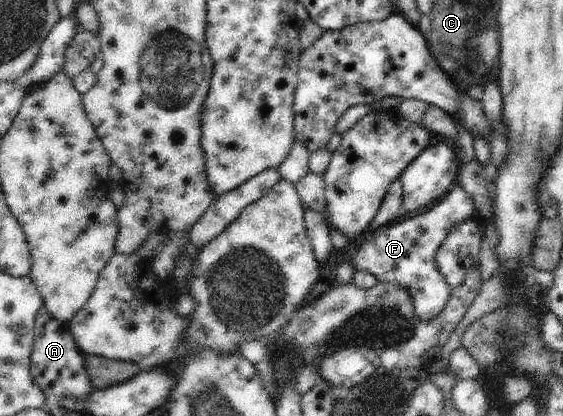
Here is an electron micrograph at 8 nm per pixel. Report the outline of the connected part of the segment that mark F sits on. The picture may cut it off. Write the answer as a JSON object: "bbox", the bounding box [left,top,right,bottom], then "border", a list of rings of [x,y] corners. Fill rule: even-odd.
{"bbox":[352,184,476,322],"border":[[[460,184],[453,185],[427,211],[418,216],[402,216],[398,222],[376,230],[370,240],[360,246],[352,261],[356,271],[367,270],[374,274],[378,281],[394,281],[407,288],[413,298],[417,317],[426,322],[436,318],[450,298],[448,283],[437,269],[434,260],[438,247],[456,225],[476,215],[472,196]]]}

